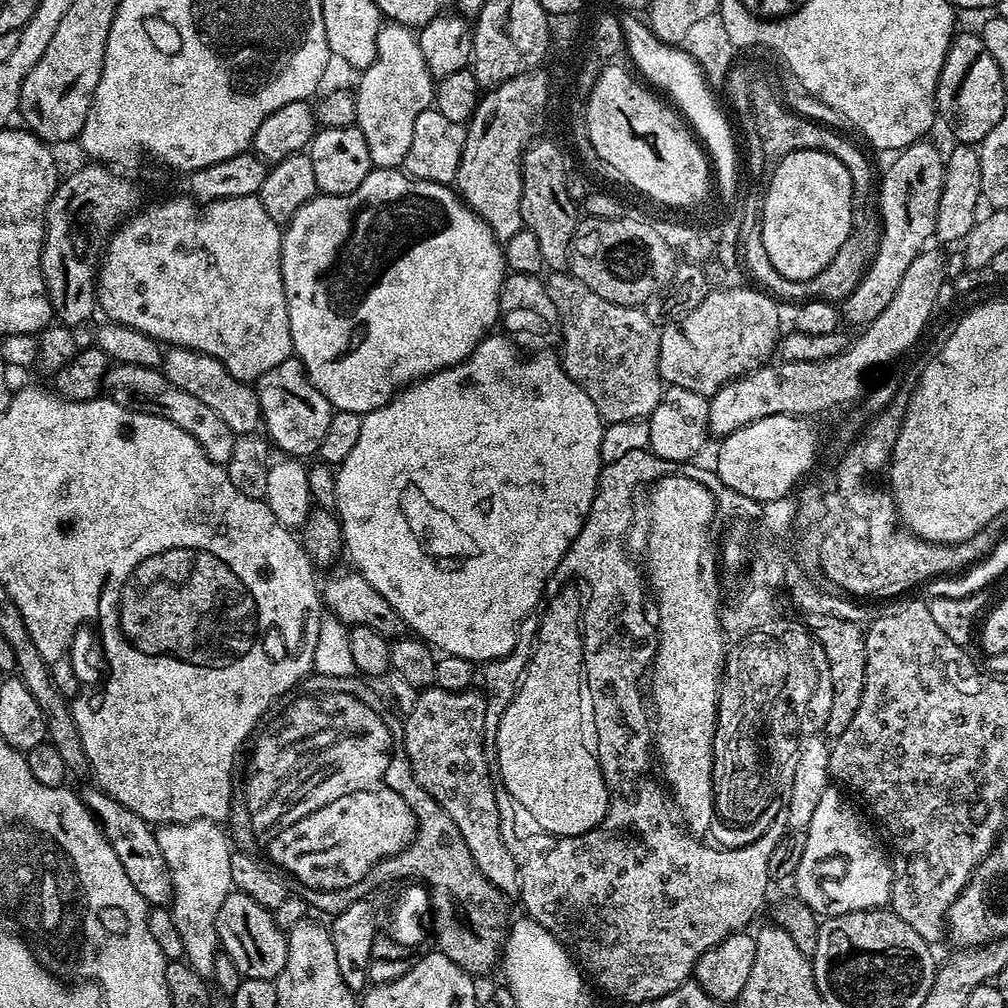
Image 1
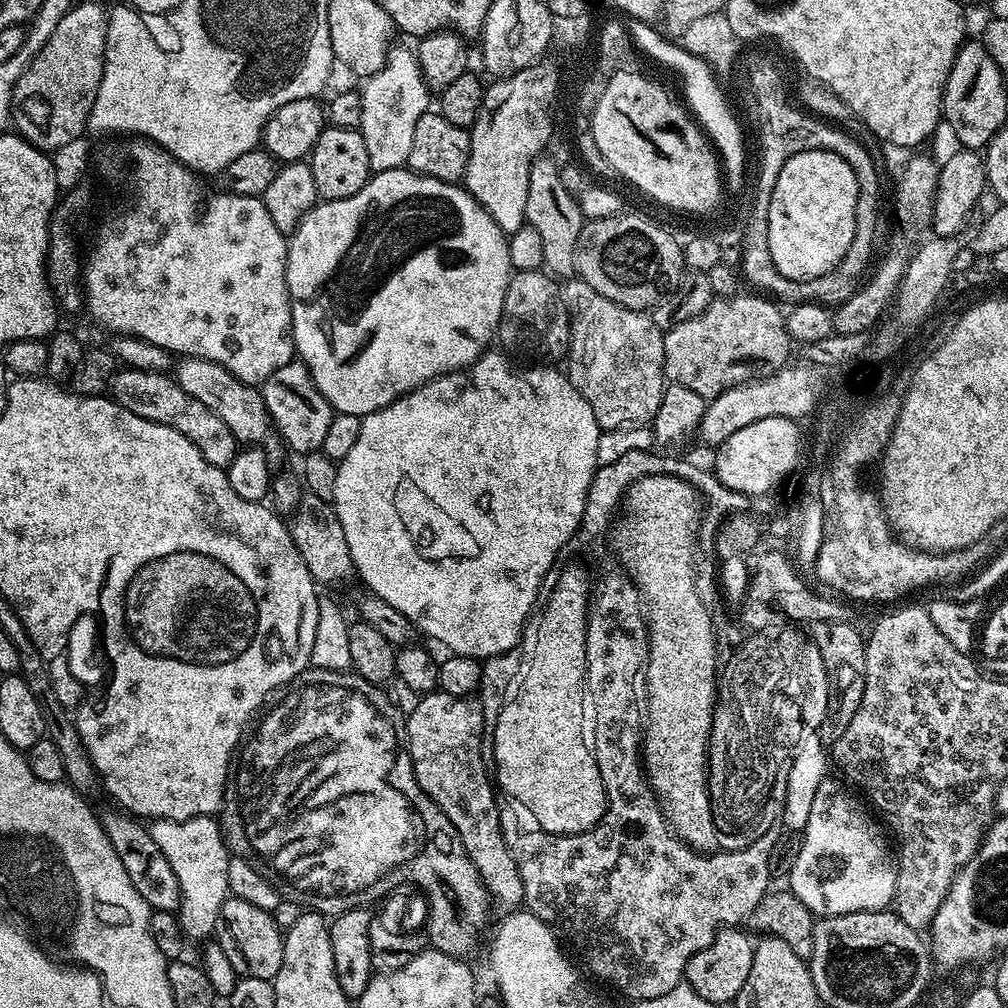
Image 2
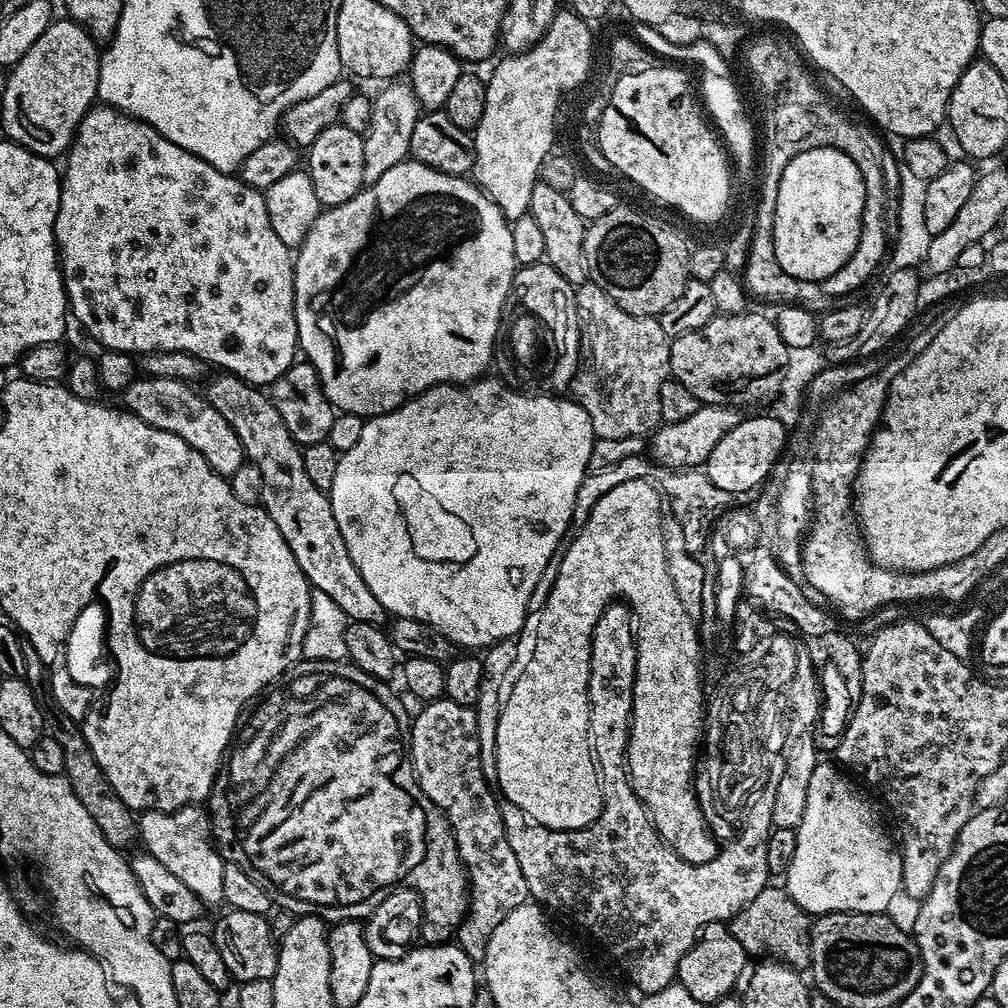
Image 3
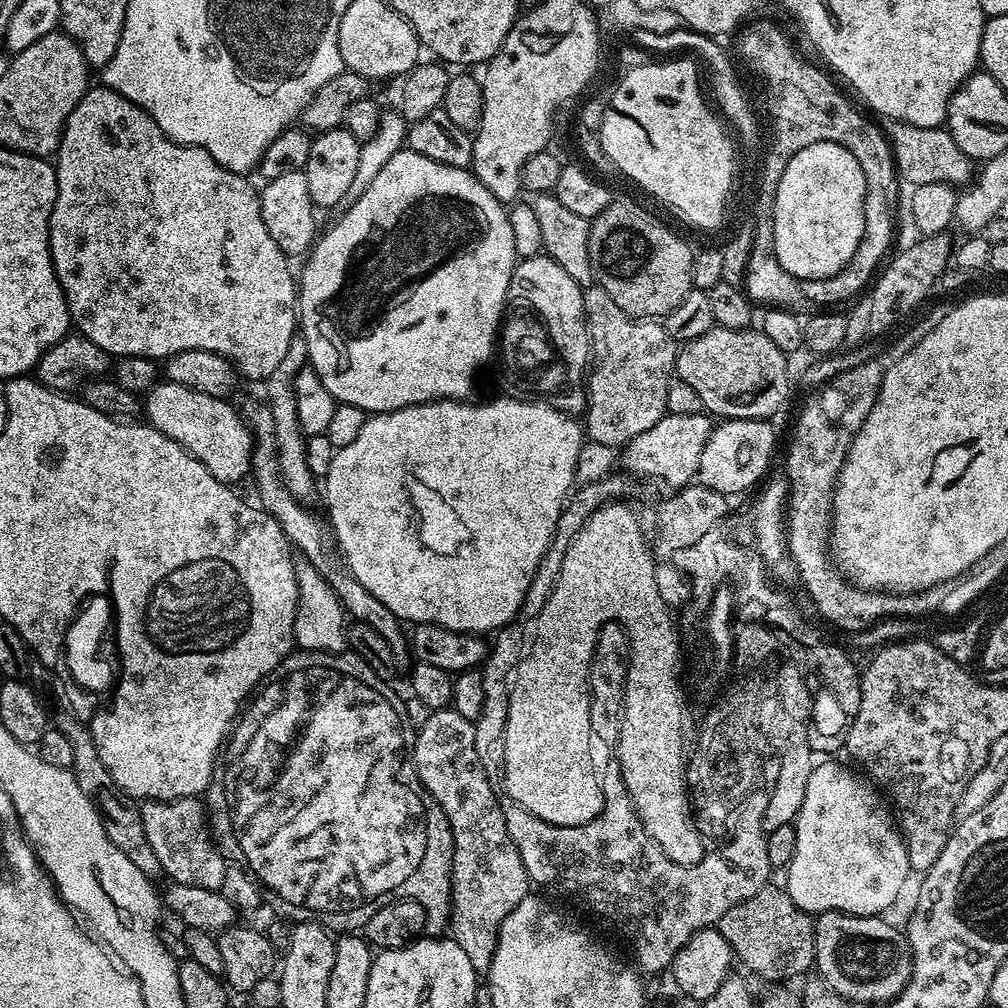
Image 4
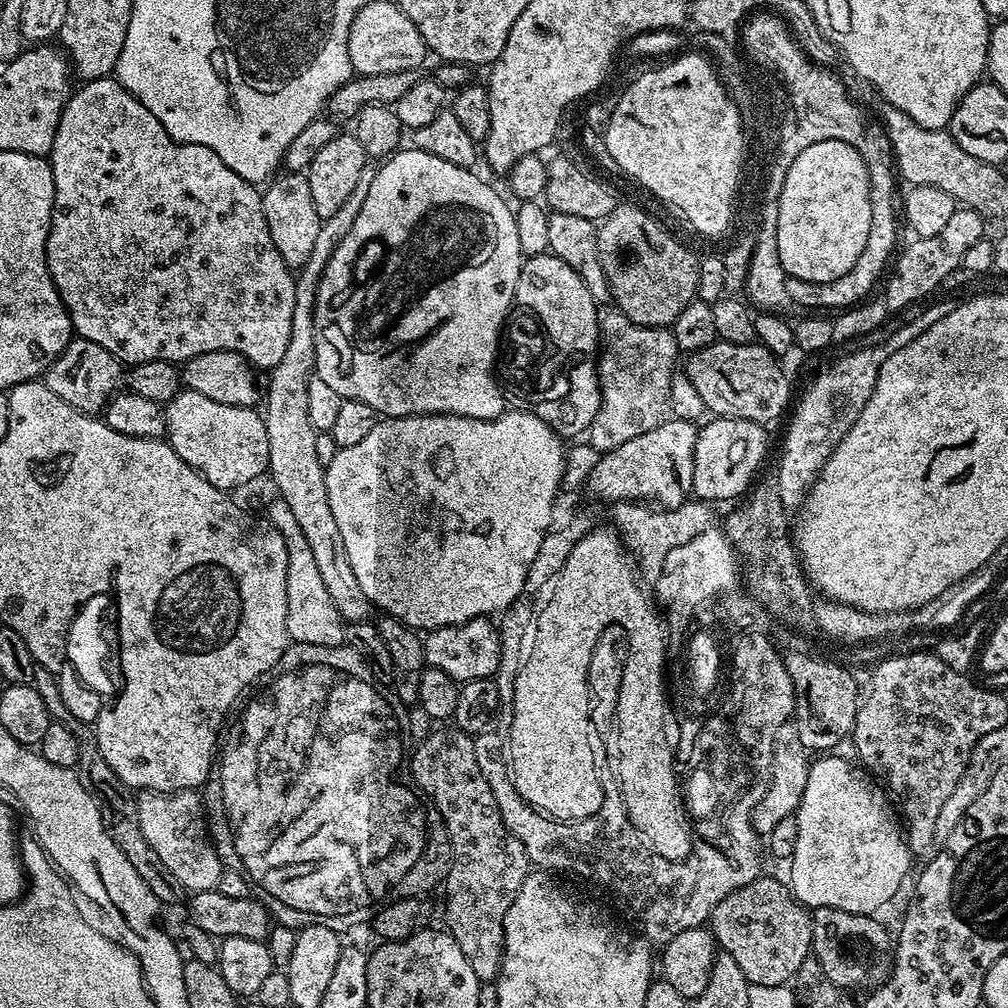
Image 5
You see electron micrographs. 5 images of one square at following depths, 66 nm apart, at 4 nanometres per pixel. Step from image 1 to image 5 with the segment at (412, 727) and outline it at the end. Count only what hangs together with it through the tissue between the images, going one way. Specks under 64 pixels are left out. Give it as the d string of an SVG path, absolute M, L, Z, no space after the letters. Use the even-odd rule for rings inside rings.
M455 726L437 727L426 739L419 741L415 745L416 753L412 756L412 776L416 779L417 785L415 784L415 787L421 793L424 791L432 799L431 807L442 814L442 818L446 822L446 830L450 834L450 842L452 843L452 865L448 871L448 879L446 881L448 901L444 904L444 920L448 923L445 924L446 930L458 942L462 954L466 954L466 962L470 962L470 970L474 970L476 977L482 982L492 982L499 977L504 962L504 919L506 918L506 910L510 910L514 898L518 898L518 890L522 890L522 882L530 871L530 861L526 850L522 846L522 842L518 842L518 838L514 838L514 834L508 829L506 822L502 822L502 814L498 810L498 802L494 802L494 790L490 790L490 782L486 782L486 778L482 778L482 770L478 770L478 758L474 754L475 745L475 739L460 728Z

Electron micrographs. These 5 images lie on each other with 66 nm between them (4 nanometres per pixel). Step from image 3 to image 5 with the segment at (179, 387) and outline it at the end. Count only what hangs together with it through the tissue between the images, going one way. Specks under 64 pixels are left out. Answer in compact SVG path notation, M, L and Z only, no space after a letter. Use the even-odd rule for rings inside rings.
M181 390L164 408L166 440L182 458L210 486L233 490L264 476L269 471L270 445L264 417L256 408L226 406L213 402L203 394Z

